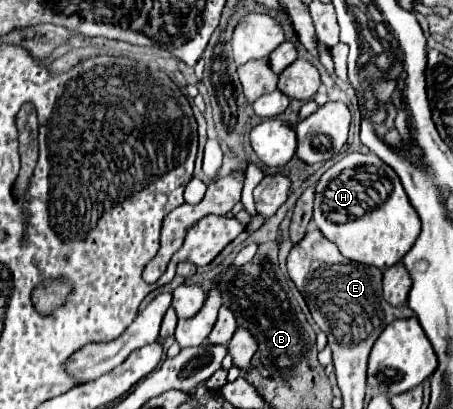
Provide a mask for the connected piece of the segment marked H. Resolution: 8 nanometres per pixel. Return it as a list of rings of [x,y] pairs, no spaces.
[[[346,154],[316,184],[314,224],[354,262],[380,270],[400,262],[420,234],[420,218],[412,208],[398,174],[374,154]]]

